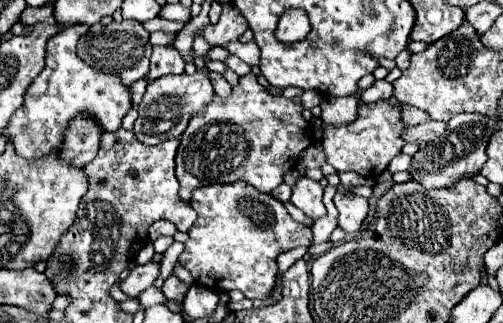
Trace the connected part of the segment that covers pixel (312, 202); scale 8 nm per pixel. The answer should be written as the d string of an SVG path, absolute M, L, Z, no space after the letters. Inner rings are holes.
M309 178L297 180L297 184L293 188L291 202L299 210L303 210L305 216L309 216L313 220L327 216L327 210L325 210L325 204L323 204L323 188L315 180L309 180Z

